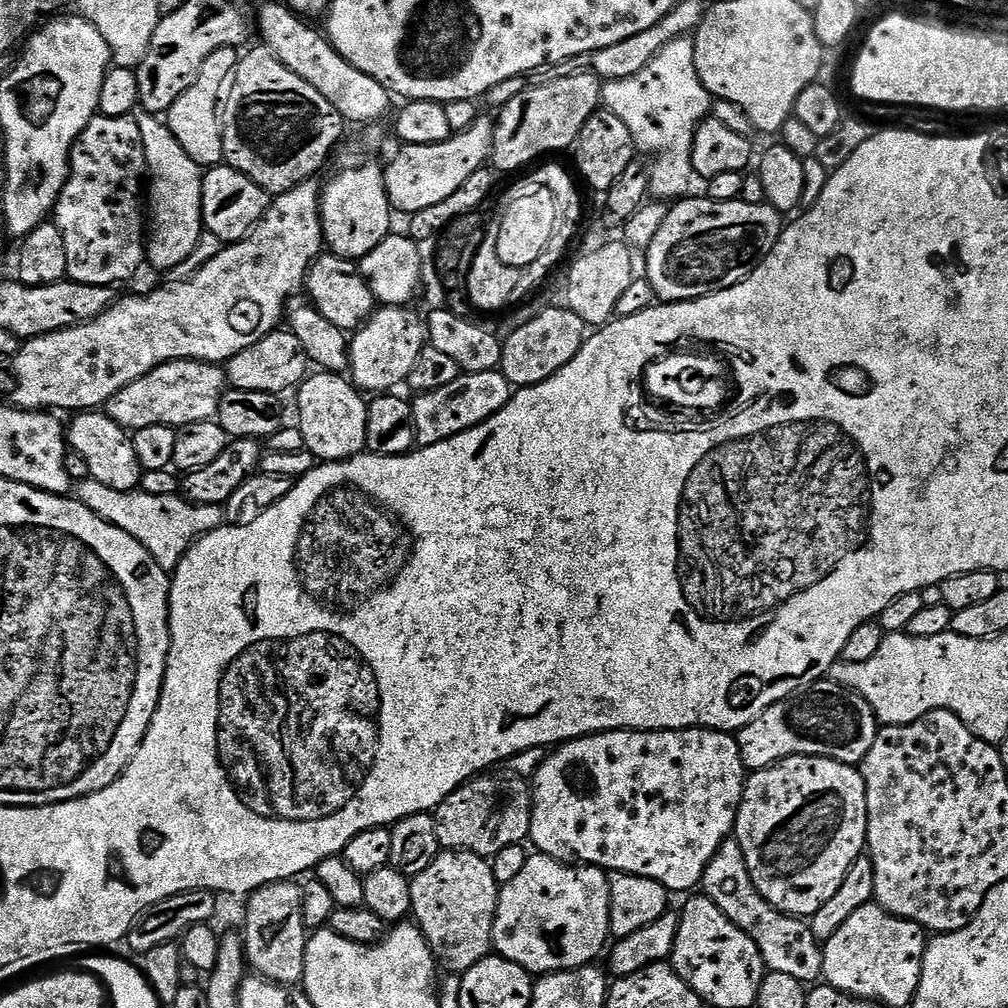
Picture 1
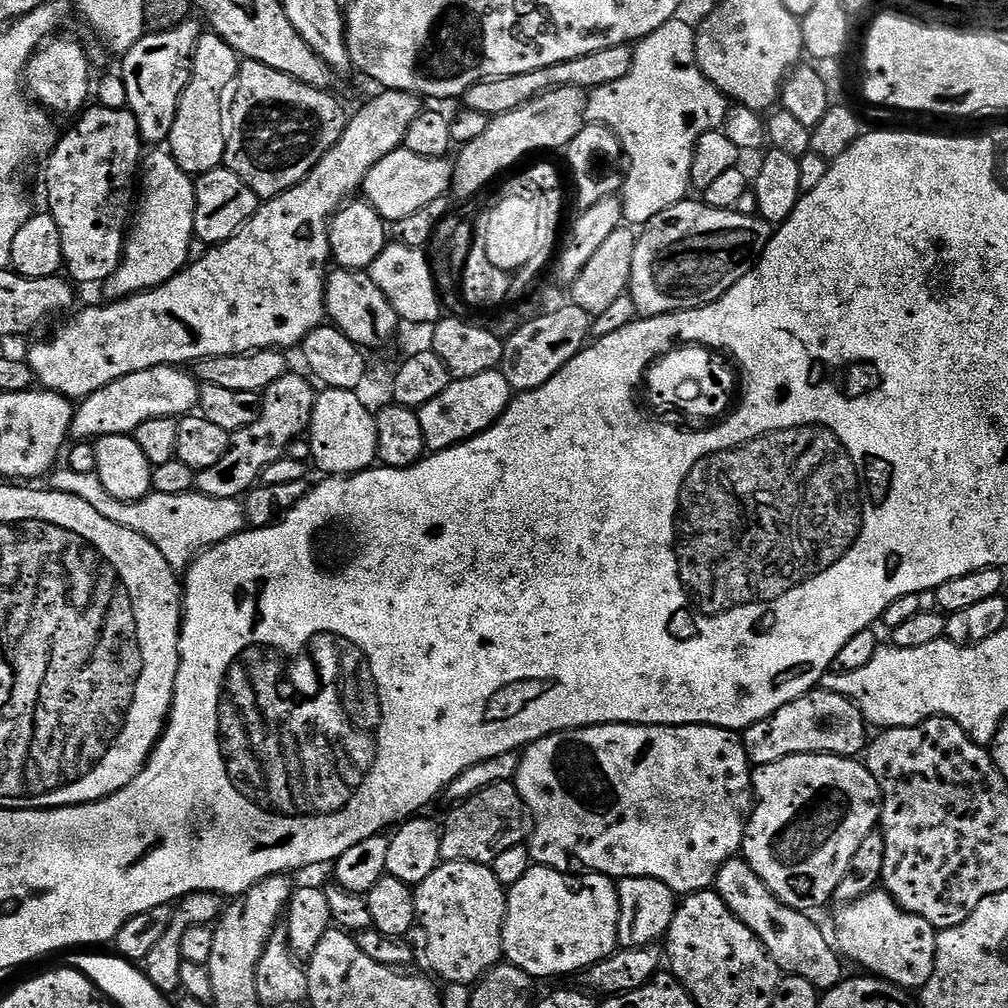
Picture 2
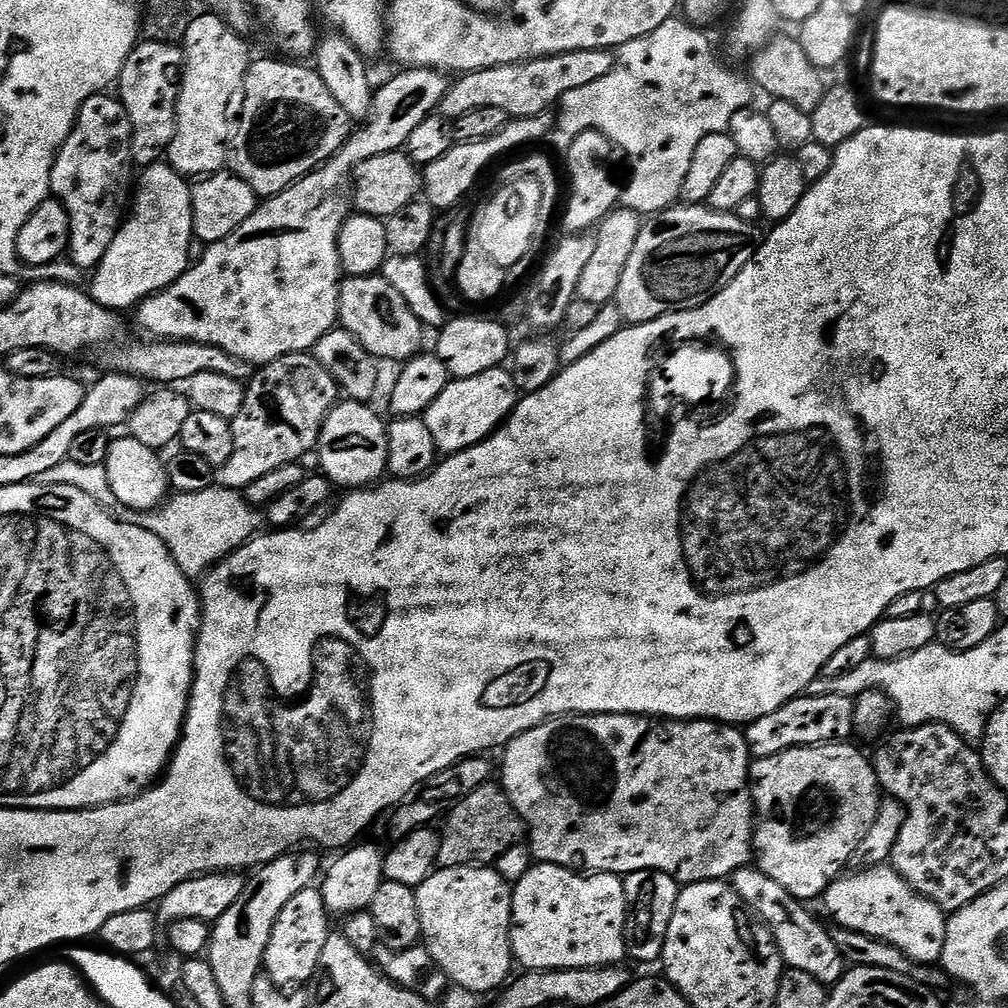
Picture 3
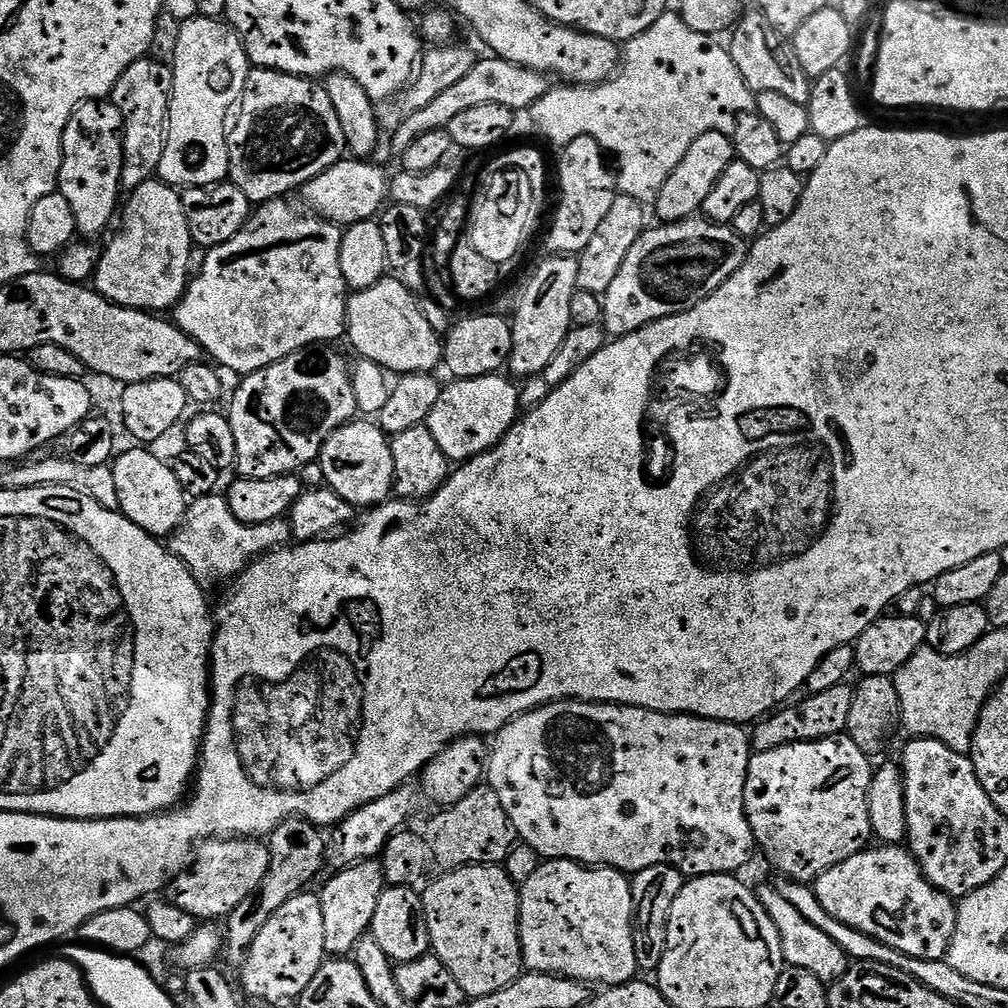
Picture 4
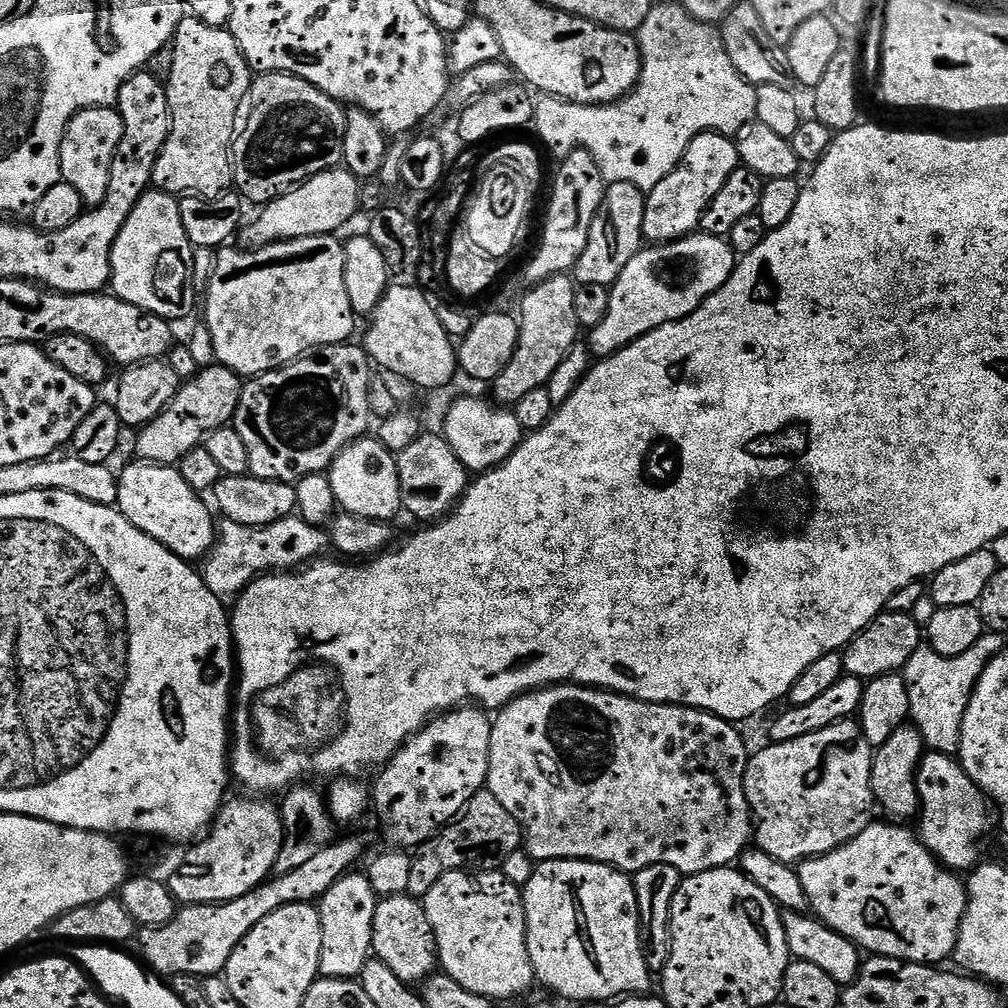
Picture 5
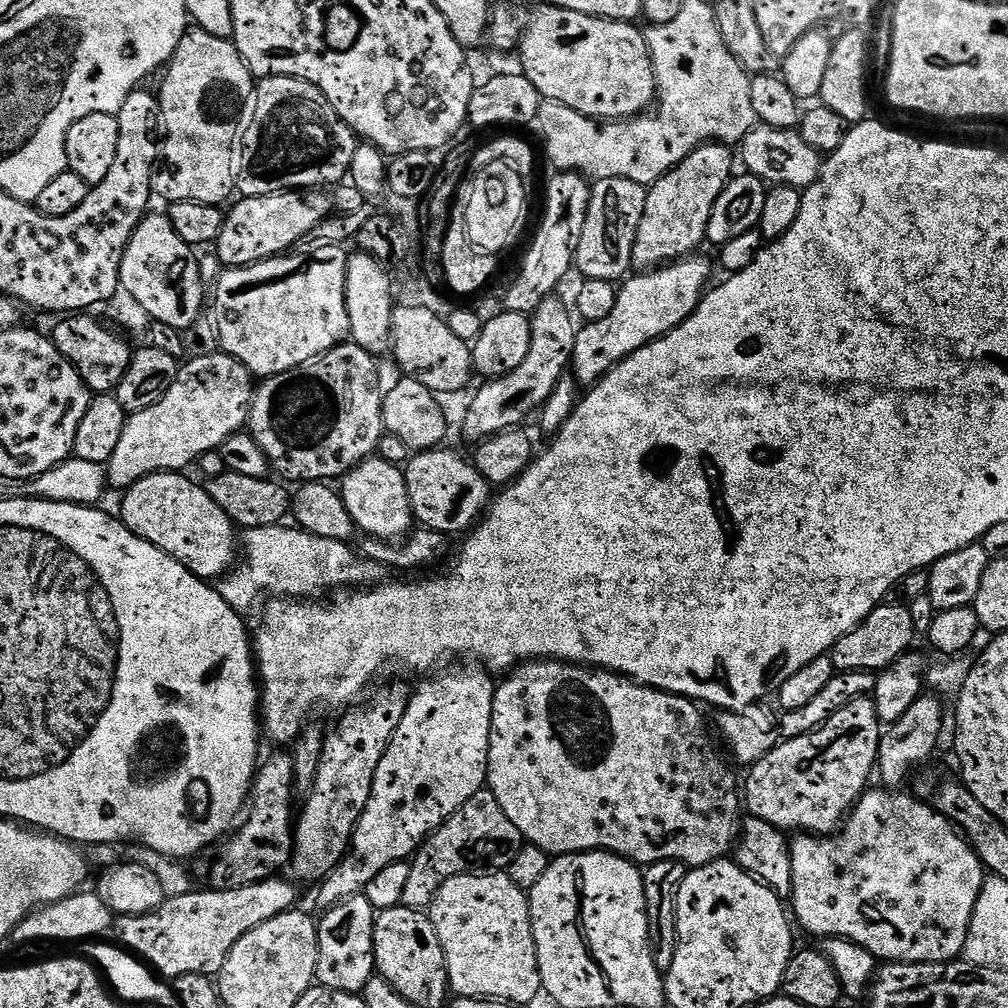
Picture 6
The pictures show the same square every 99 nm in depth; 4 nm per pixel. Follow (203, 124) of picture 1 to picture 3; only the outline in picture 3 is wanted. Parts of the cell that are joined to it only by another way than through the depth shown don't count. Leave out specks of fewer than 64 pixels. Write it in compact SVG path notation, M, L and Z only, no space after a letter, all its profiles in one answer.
M192 16L182 41L184 70L176 103L176 133L166 153L167 163L185 178L203 178L221 171L230 160L228 107L244 87L250 55L248 44L221 16Z

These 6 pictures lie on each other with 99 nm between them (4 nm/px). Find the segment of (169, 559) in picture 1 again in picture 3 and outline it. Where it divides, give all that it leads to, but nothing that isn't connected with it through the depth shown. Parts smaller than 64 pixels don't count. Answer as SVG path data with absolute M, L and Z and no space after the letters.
M63 460L58 462L58 466L46 470L46 474L40 476L39 483L74 486L74 490L82 490L82 494L90 494L94 502L102 505L116 519L127 524L139 524L141 528L150 530L168 547L168 553L174 558L174 562L178 562L178 570L182 570L182 574L186 574L193 582L199 581L209 568L216 567L231 552L237 552L247 540L261 531L261 513L244 499L243 491L234 488L213 486L198 494L182 492L165 499L153 512L141 515L114 498L114 490L110 490L103 464L81 466L79 462Z

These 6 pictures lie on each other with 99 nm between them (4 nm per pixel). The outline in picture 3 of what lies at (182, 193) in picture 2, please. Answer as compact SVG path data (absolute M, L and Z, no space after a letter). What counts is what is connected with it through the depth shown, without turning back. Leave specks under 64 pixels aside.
M161 162L152 164L139 173L134 184L134 199L130 211L121 224L114 242L110 242L110 250L106 250L106 258L94 270L96 276L92 280L90 295L102 306L113 310L135 309L142 301L155 296L163 288L168 288L190 267L188 251L194 245L192 231L192 189L189 181L172 169L171 164Z

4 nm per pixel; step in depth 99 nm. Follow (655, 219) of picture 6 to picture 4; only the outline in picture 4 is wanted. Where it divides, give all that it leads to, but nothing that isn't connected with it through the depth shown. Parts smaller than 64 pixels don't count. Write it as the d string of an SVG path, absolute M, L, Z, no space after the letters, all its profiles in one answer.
M707 132L702 134L686 150L686 158L678 162L678 170L666 178L666 186L658 193L654 201L657 221L666 224L676 224L679 220L691 220L700 212L702 202L706 202L706 197L710 195L710 190L714 190L714 182L722 178L722 173L726 171L726 166L730 166L732 160L737 159L736 148L732 145L732 137L726 132Z

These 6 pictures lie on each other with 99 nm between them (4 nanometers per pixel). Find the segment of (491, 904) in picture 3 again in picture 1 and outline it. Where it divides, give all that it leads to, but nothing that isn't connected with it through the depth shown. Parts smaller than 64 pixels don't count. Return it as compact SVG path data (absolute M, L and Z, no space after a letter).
M444 850L430 862L422 874L411 877L412 910L414 923L421 934L428 939L432 956L441 969L448 974L462 974L474 966L474 962L482 962L493 951L492 927L496 917L496 907L500 897L501 885L494 878L491 863L476 852L467 850Z

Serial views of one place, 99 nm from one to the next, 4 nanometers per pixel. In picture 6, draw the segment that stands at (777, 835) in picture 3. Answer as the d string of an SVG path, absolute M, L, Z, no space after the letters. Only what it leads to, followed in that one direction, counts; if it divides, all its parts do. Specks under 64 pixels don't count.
M872 696L854 698L838 714L834 714L821 728L808 732L793 740L784 740L769 750L757 764L747 769L748 785L743 785L746 808L757 820L770 822L785 834L815 834L826 836L835 833L843 825L847 815L856 807L861 796L869 787L868 779L873 779L874 769L880 754L882 723Z

